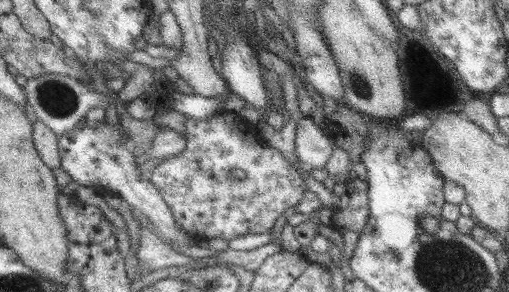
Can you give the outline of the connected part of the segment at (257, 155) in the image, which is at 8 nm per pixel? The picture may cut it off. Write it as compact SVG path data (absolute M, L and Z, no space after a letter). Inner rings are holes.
M222 111L206 120L185 116L183 131L180 132L186 141L185 149L177 155L166 157L147 176L166 201L178 225L202 242L212 237L221 237L229 242L247 233L271 232L277 218L289 207L296 206L308 190L302 173L280 149L270 146L259 136L253 122L239 113ZM233 169L242 169L247 176L244 179L233 177Z

